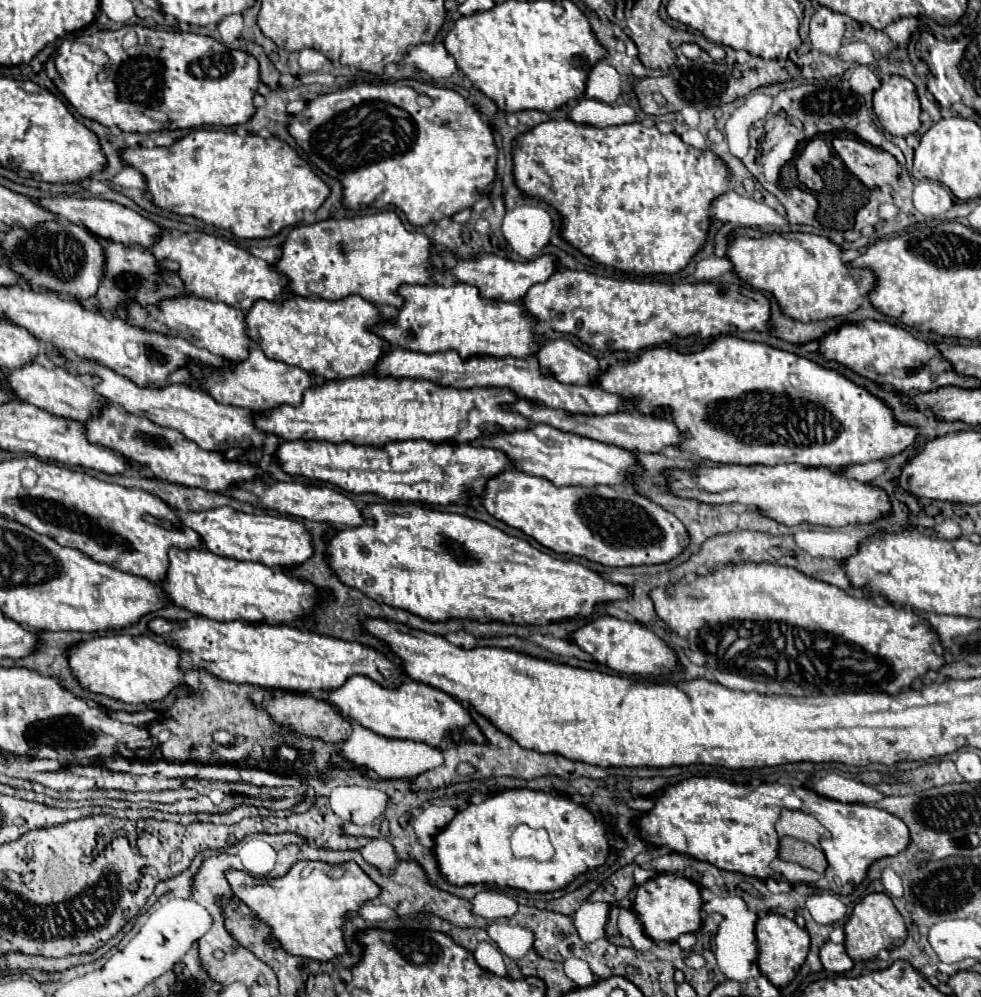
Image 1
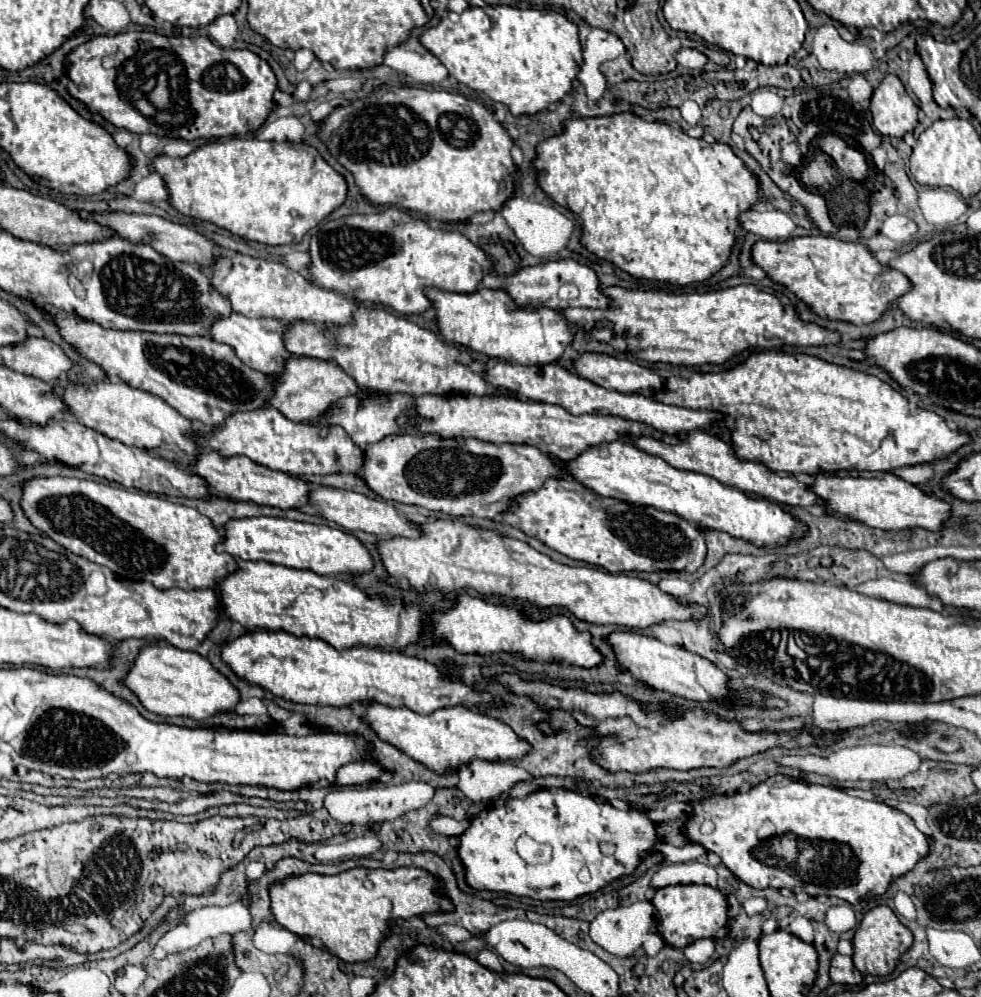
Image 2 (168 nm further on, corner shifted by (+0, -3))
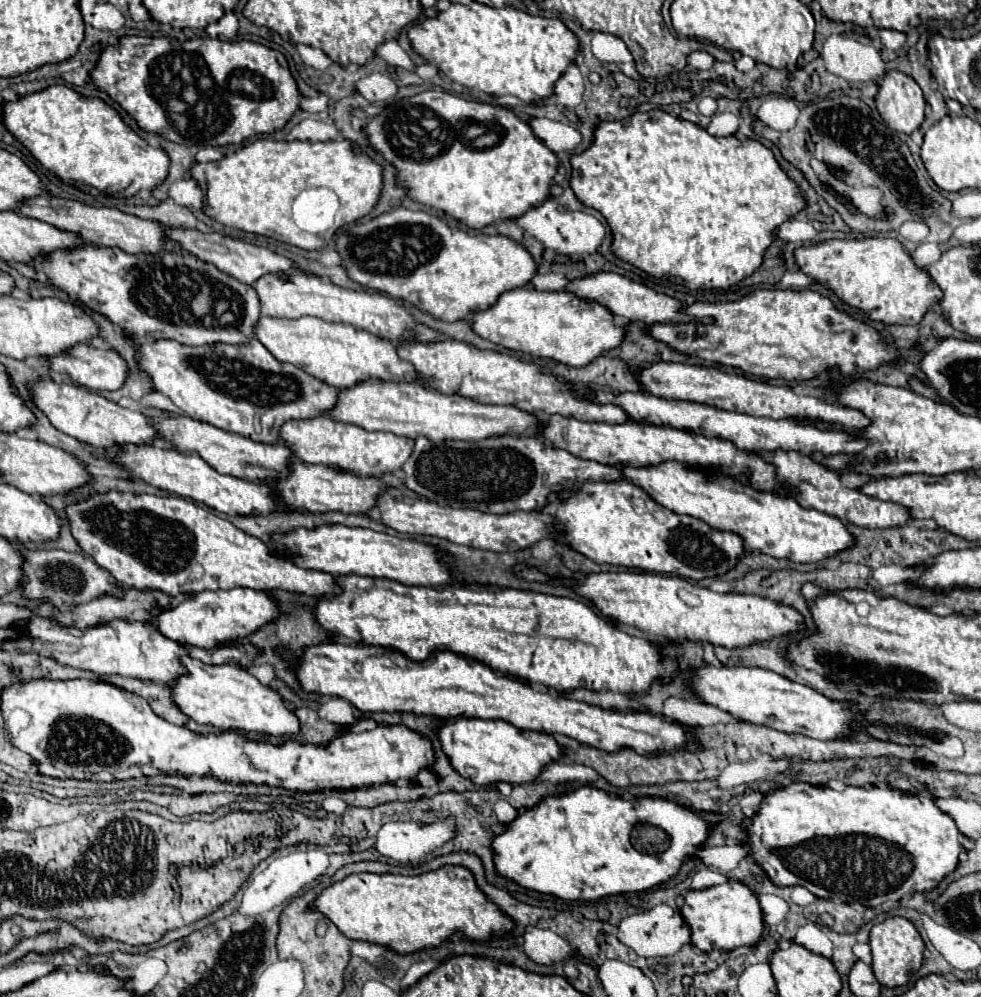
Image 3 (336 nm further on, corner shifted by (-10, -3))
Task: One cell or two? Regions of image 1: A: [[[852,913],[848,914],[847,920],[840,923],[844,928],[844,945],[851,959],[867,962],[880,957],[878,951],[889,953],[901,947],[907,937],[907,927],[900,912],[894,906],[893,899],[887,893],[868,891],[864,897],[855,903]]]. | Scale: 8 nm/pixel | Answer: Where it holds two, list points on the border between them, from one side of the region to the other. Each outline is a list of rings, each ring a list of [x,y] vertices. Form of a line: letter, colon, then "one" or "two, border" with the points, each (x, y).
A: one

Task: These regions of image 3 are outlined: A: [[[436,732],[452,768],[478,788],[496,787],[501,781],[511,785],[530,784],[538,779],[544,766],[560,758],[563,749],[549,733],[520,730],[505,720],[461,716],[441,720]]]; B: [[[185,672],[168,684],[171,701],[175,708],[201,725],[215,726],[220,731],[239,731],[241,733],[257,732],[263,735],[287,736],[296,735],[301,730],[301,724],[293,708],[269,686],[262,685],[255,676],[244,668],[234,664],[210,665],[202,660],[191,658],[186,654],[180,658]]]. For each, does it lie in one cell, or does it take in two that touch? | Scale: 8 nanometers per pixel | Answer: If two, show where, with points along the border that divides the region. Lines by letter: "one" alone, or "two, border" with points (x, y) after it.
A: one
B: one

